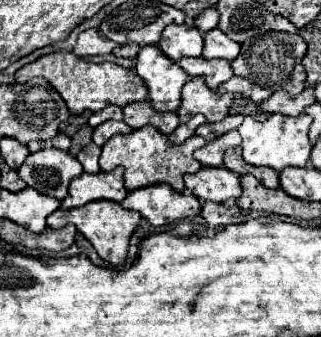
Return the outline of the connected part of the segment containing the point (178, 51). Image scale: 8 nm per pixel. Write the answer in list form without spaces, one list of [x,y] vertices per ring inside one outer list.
[[[171,24],[167,30],[163,30],[163,36],[157,46],[167,58],[179,62],[185,56],[201,56],[203,36],[195,26]]]

